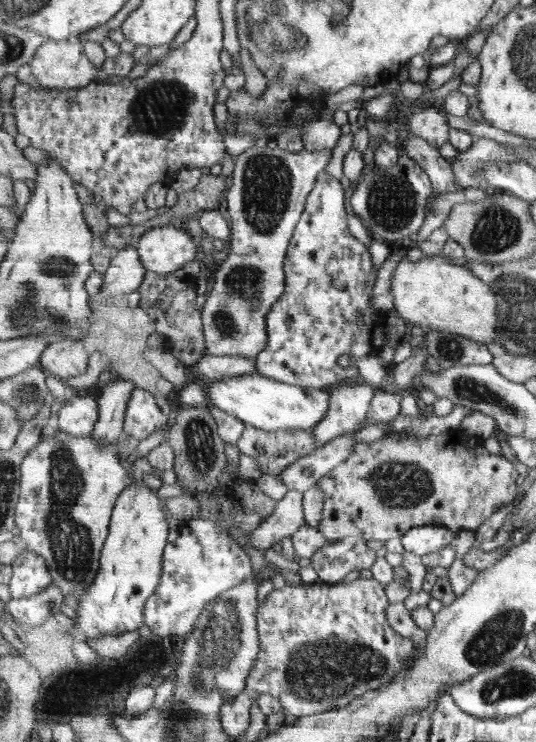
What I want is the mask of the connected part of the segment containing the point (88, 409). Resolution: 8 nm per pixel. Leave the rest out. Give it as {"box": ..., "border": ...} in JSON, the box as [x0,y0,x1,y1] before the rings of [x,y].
{"box":[58,393,100,436],"border":[[[76,393],[58,411],[58,428],[75,436],[89,436],[100,419],[100,406],[95,397]]]}

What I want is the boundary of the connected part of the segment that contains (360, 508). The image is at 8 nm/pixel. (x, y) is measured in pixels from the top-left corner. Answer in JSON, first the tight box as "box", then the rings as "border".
{"box":[317,431,519,541],"border":[[[446,431],[441,435],[435,434],[429,438],[419,438],[415,434],[407,434],[405,432],[387,433],[380,439],[370,443],[357,443],[353,447],[353,452],[349,458],[336,466],[329,474],[323,476],[317,483],[321,484],[323,492],[325,492],[325,508],[323,509],[323,520],[319,523],[318,531],[326,540],[339,541],[351,536],[363,536],[366,540],[387,541],[391,539],[402,539],[407,531],[424,525],[440,525],[449,528],[455,533],[461,533],[462,530],[477,531],[483,522],[493,516],[495,512],[509,506],[515,498],[517,498],[517,476],[519,470],[515,468],[515,464],[511,464],[507,458],[502,455],[491,454],[485,449],[483,439],[477,436],[471,436],[461,431]]]}

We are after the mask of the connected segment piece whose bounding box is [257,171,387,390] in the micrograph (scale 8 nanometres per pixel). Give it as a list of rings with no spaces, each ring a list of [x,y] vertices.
[[[323,171],[319,173],[315,189],[310,193],[306,210],[303,211],[301,220],[297,223],[297,228],[293,232],[293,238],[289,242],[289,248],[287,248],[287,258],[283,260],[283,270],[285,270],[285,294],[279,302],[273,304],[271,312],[267,314],[267,336],[269,336],[269,345],[257,358],[257,371],[267,378],[275,378],[279,382],[291,383],[295,386],[302,386],[314,389],[331,390],[339,384],[345,384],[345,382],[355,381],[360,379],[359,367],[356,364],[346,367],[339,366],[339,358],[343,354],[349,354],[354,358],[361,358],[369,356],[369,354],[377,355],[381,352],[381,348],[387,344],[387,334],[384,334],[383,330],[383,315],[381,312],[373,306],[371,302],[371,296],[373,296],[373,288],[375,288],[375,282],[377,282],[377,270],[375,270],[375,264],[373,264],[373,258],[371,258],[371,252],[359,238],[355,238],[349,230],[349,224],[347,224],[347,218],[350,216],[350,207],[348,205],[348,199],[350,197],[351,190],[346,190],[345,186],[341,184],[339,178],[334,178],[329,172]]]

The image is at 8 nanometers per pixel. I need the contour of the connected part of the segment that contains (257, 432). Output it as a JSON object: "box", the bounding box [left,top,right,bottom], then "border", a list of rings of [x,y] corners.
{"box":[237,425,315,478],"border":[[[247,425],[241,439],[237,441],[237,445],[243,454],[257,462],[258,468],[263,472],[265,478],[275,478],[275,476],[280,476],[289,465],[315,451],[315,429],[269,432]]]}

